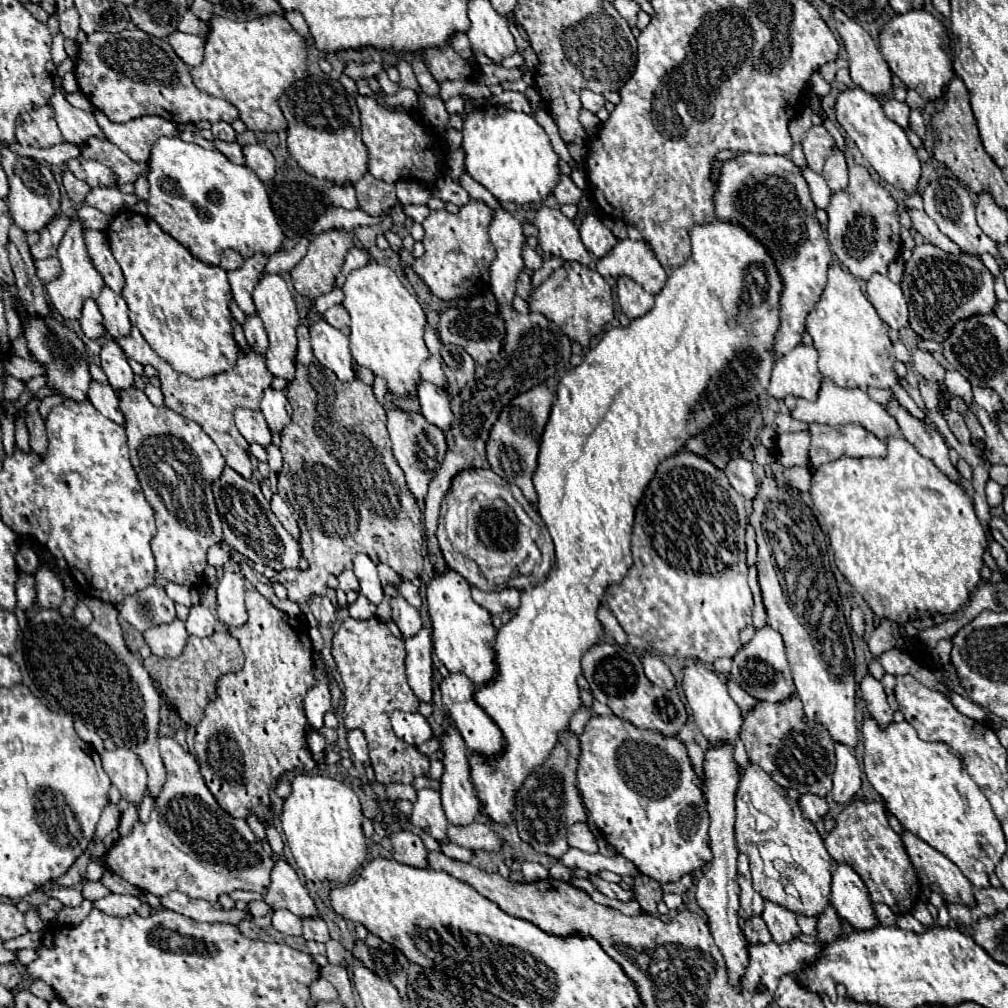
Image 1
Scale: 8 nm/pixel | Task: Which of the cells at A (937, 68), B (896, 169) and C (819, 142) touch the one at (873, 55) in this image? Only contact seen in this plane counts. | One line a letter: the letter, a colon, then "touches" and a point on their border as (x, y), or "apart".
A: touches (884, 59)
B: touches (864, 90)
C: apart

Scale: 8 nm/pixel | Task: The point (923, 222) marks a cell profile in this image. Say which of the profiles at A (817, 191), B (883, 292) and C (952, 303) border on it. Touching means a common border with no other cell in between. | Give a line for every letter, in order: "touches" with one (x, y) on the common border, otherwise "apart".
A: apart
B: apart
C: touches (942, 249)

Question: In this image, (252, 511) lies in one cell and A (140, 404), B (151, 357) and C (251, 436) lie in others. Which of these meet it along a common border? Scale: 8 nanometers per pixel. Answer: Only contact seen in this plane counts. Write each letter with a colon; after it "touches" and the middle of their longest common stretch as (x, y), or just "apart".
A: touches (216, 505)
B: touches (238, 473)
C: apart

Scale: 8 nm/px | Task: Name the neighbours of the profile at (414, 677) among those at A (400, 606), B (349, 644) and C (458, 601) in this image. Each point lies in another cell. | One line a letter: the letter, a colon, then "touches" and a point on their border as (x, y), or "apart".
A: touches (414, 635)
B: touches (405, 673)
C: touches (432, 640)

